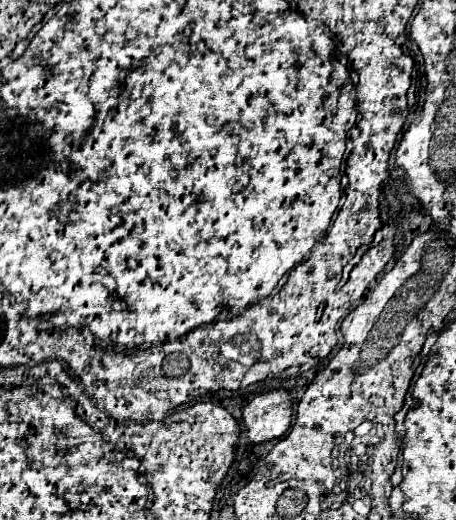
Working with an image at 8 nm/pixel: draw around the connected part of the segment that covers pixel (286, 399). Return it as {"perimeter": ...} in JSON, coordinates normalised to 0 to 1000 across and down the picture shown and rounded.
{"perimeter":[[[621,748],[564,760],[533,787],[533,817],[550,852],[621,840],[638,817],[638,760]]]}

